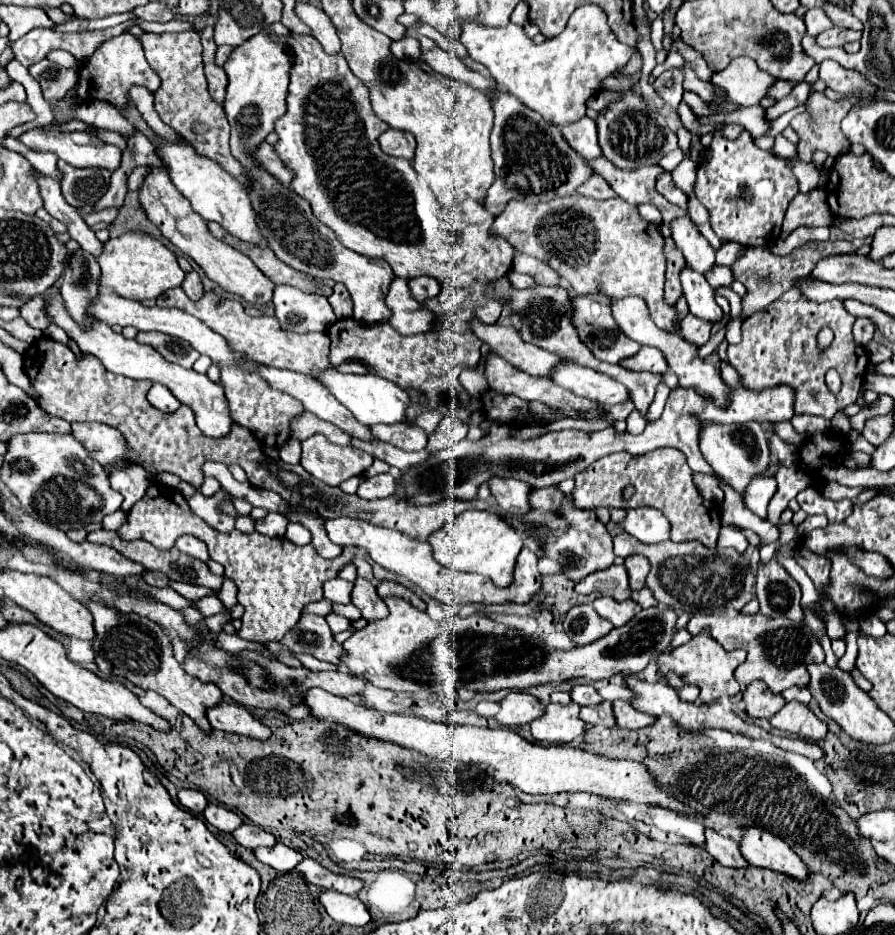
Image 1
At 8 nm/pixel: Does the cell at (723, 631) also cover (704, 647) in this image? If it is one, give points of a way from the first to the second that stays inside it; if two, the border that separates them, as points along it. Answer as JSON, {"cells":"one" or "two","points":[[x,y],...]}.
{"cells":"two","points":[[693,637],[706,632],[710,638],[716,640],[726,650],[744,649],[747,652],[746,659],[735,671],[736,680],[741,684]]}

